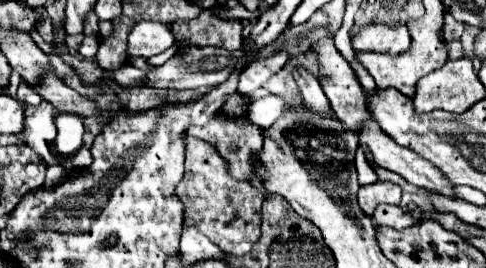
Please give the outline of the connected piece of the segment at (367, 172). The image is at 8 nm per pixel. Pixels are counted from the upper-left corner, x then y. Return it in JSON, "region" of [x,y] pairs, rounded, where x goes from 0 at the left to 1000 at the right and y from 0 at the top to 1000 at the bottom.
{"region":[[[743,545],[735,560],[735,575],[730,575],[730,612],[735,612],[735,642],[739,642],[739,679],[743,687],[767,687],[767,679],[776,679],[776,649],[763,627],[759,597],[751,590],[751,567],[747,567]]]}

